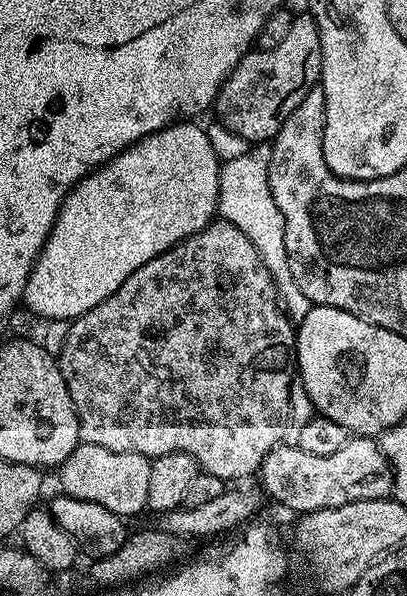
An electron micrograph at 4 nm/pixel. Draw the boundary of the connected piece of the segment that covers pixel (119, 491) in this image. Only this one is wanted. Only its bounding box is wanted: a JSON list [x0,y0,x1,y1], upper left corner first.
[58,441,152,517]

